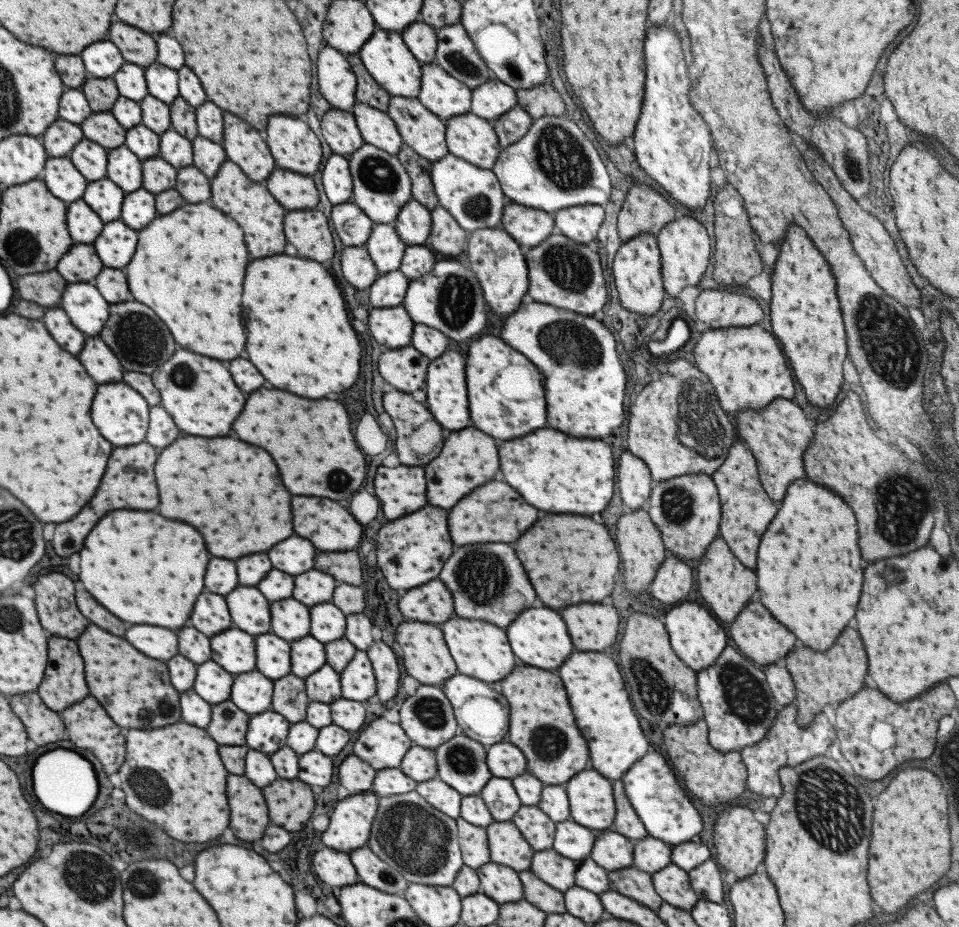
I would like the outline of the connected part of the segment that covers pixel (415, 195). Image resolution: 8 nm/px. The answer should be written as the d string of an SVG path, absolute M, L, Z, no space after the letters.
M402 143L396 157L410 179L411 200L419 202L428 211L433 210L438 204L438 199L435 197L430 180L432 162L413 152L405 143Z

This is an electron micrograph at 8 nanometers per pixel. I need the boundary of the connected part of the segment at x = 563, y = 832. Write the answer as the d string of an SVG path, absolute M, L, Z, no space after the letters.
M570 819L554 823L552 849L557 854L574 862L585 860L591 852L596 832L589 830Z

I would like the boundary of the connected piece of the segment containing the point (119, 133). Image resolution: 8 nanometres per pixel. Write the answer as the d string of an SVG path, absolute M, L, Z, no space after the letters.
M108 111L91 113L79 125L82 136L106 150L124 144L124 129Z

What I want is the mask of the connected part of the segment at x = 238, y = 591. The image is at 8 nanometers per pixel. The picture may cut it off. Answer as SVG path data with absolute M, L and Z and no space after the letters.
M237 586L225 596L231 622L241 631L257 636L269 632L269 604L257 588Z

